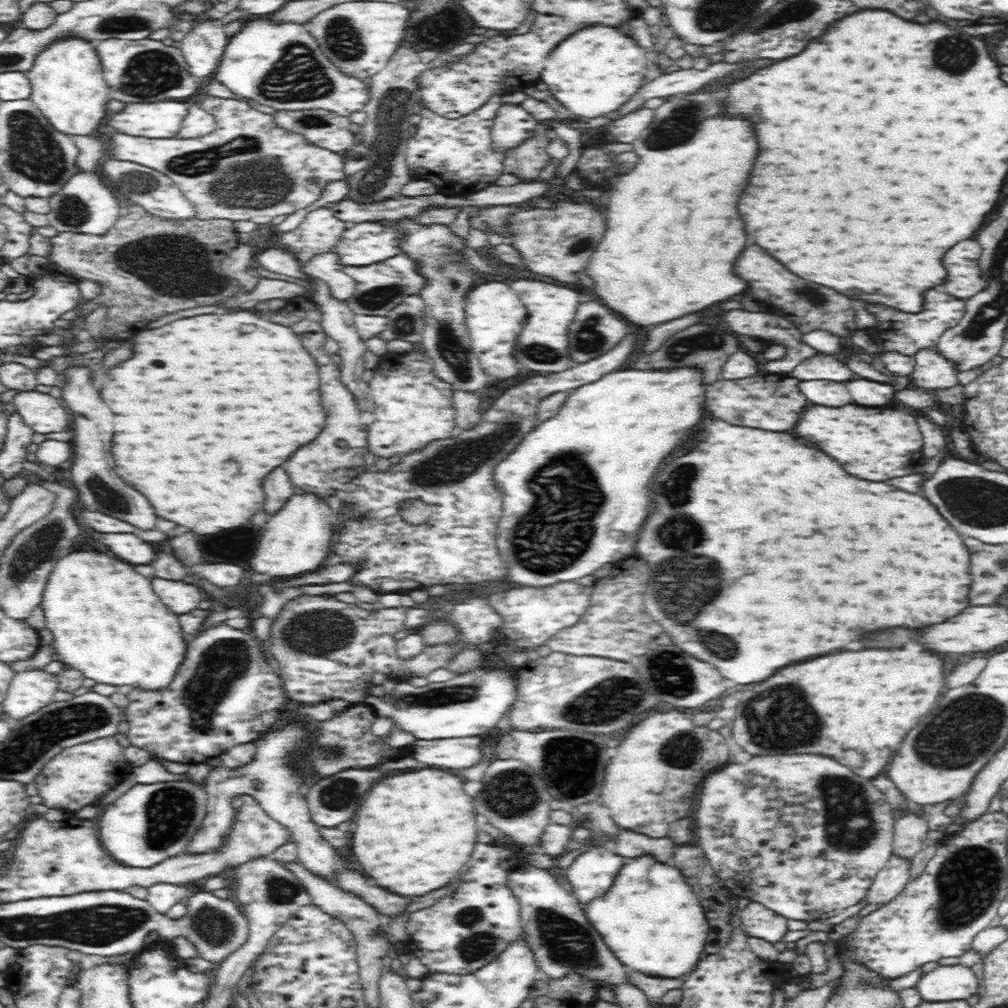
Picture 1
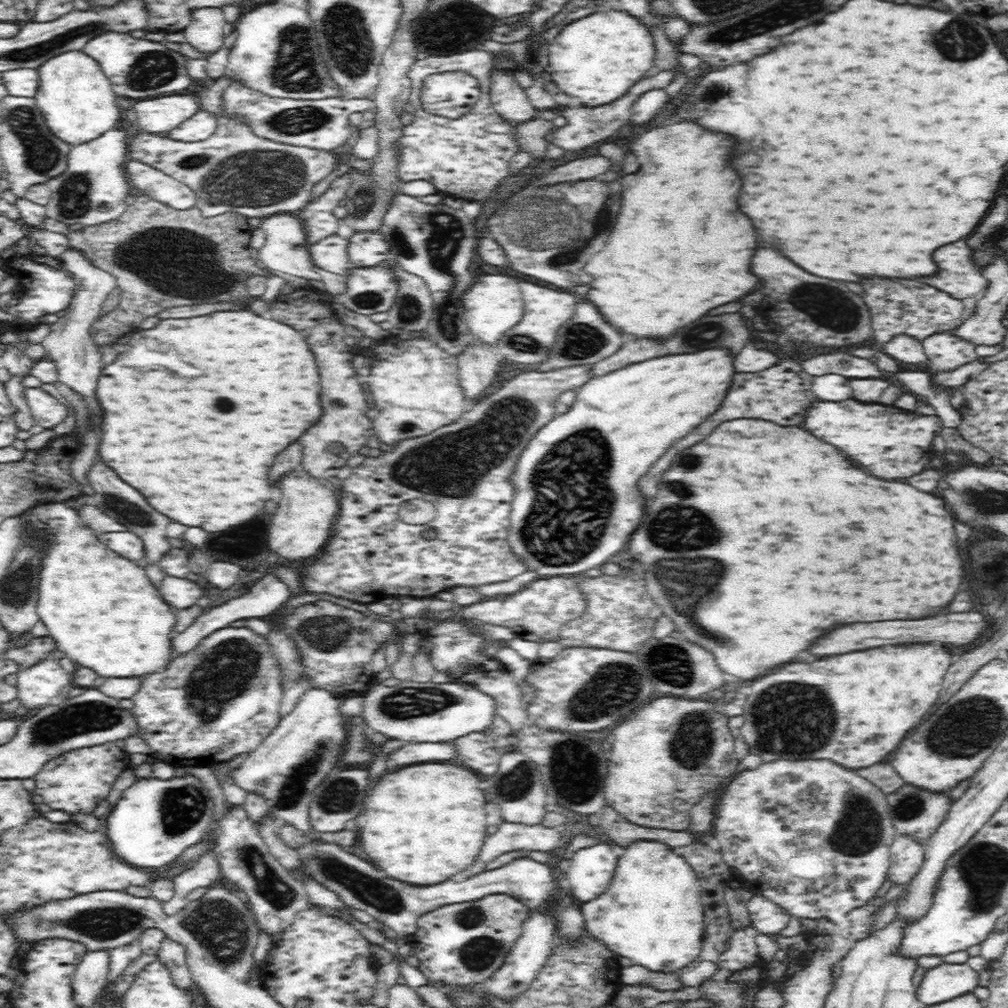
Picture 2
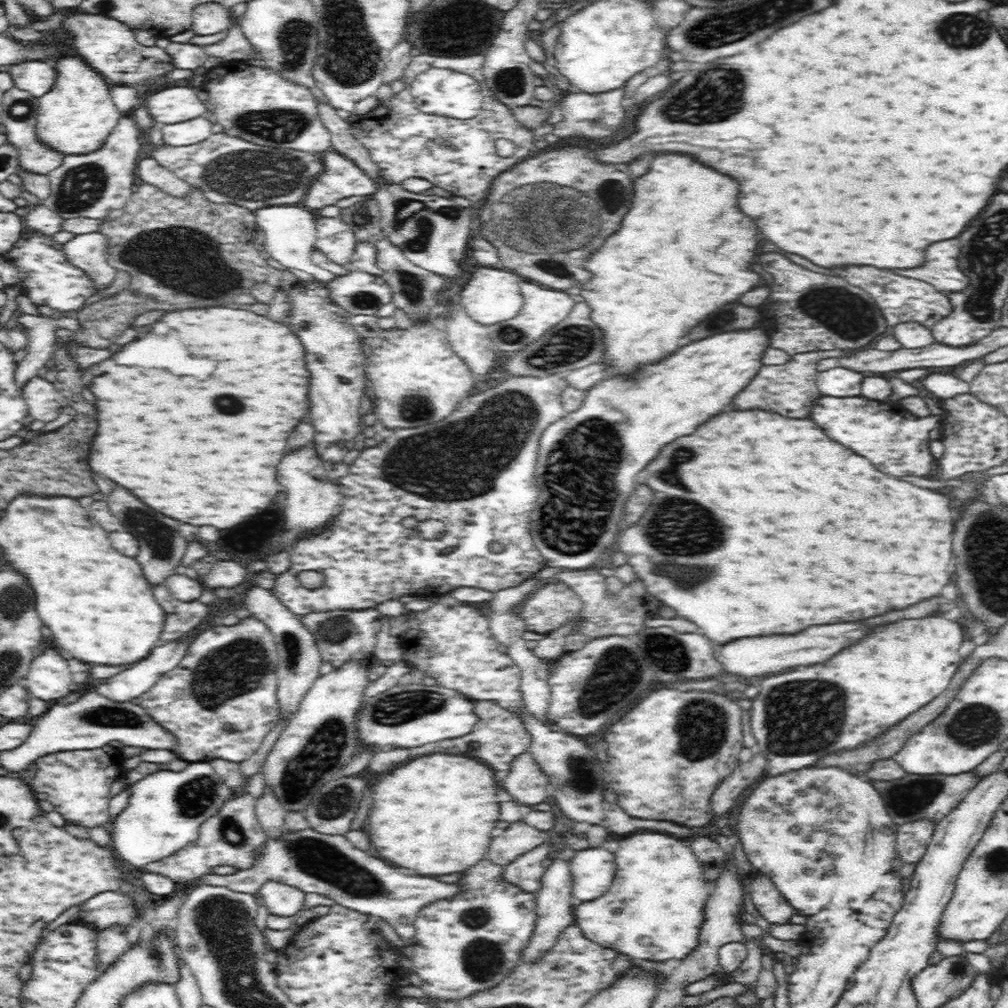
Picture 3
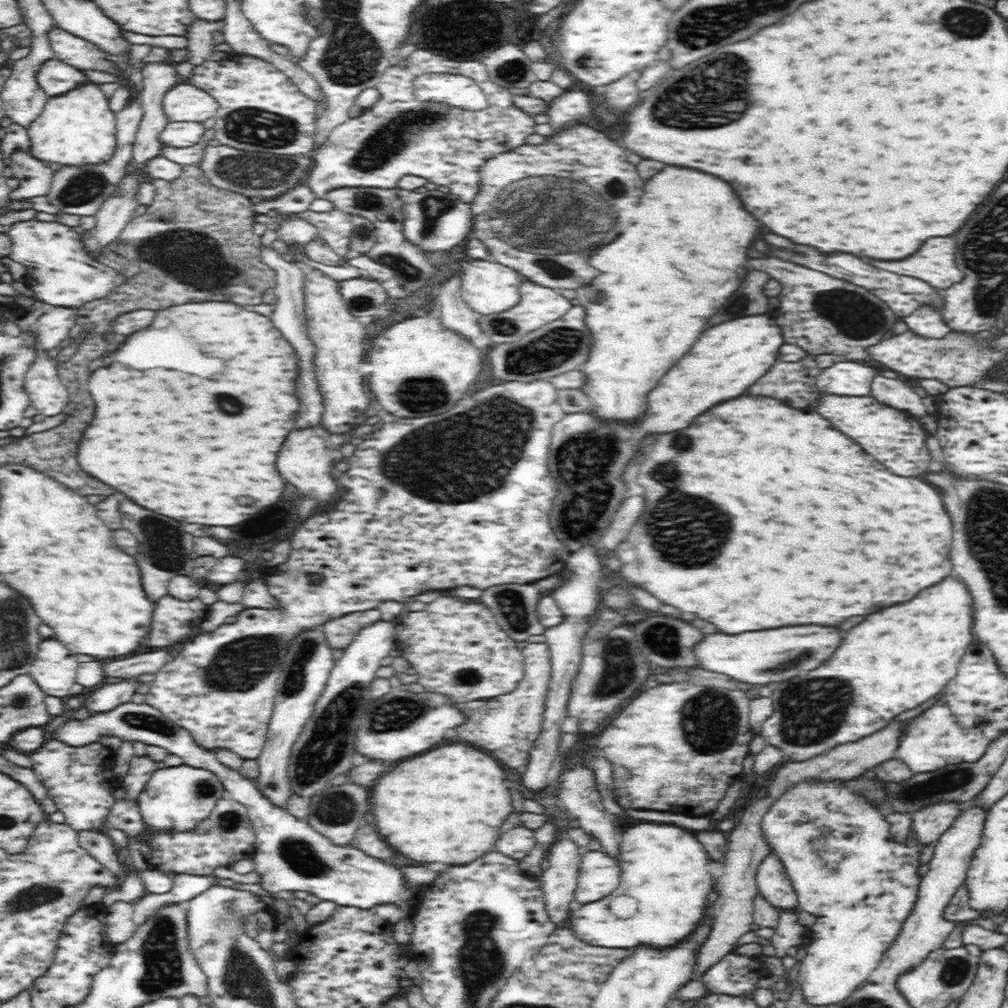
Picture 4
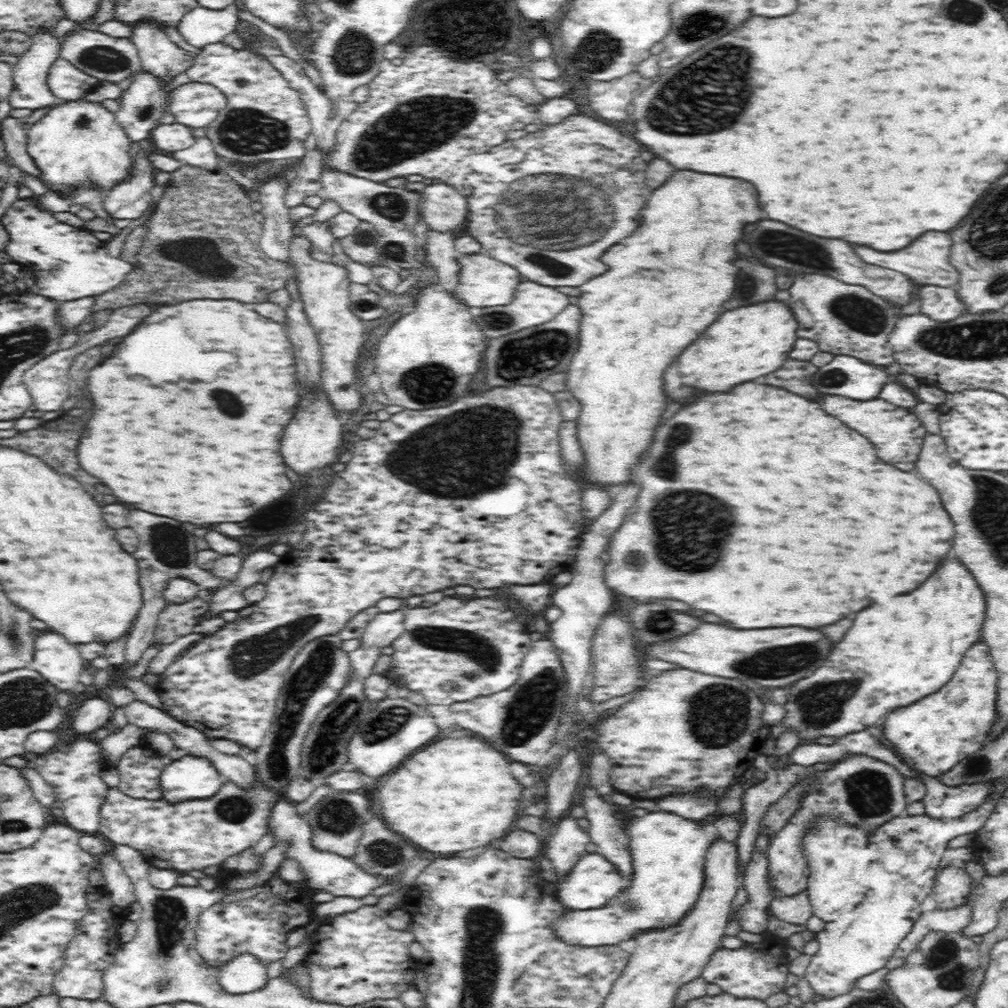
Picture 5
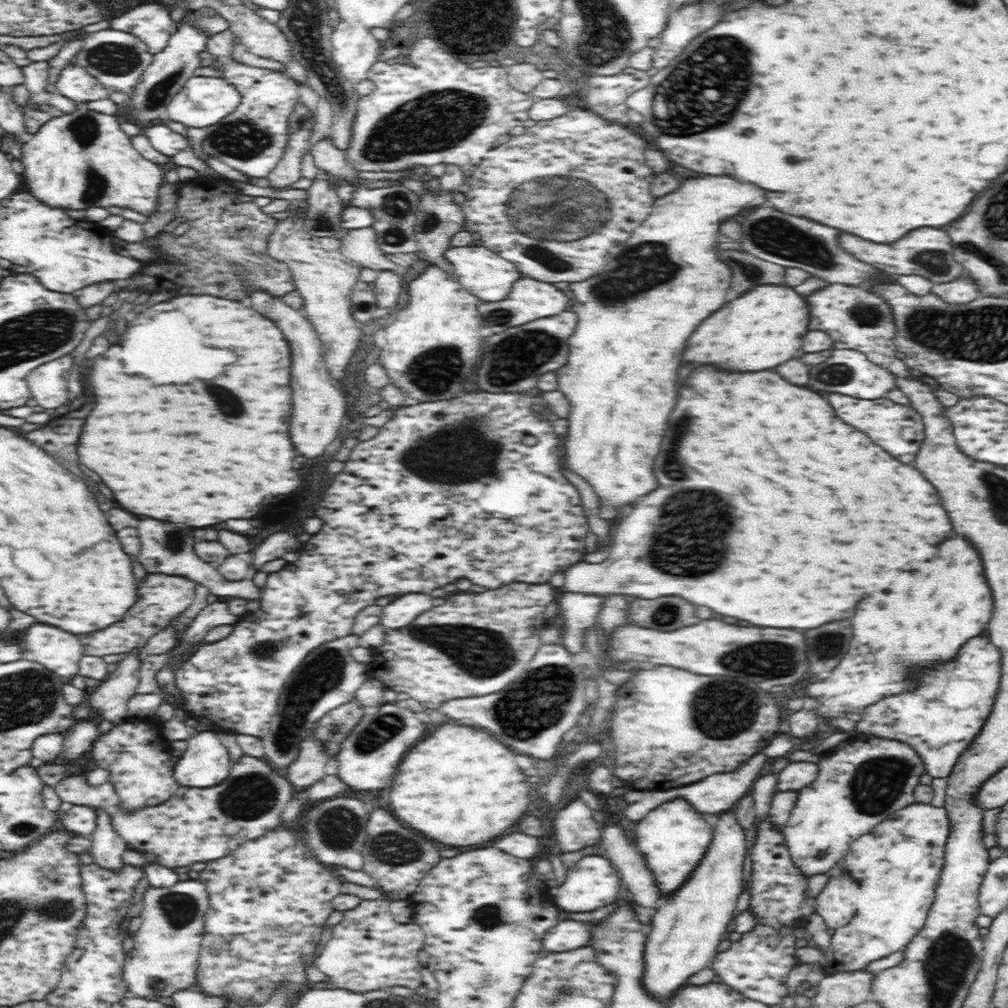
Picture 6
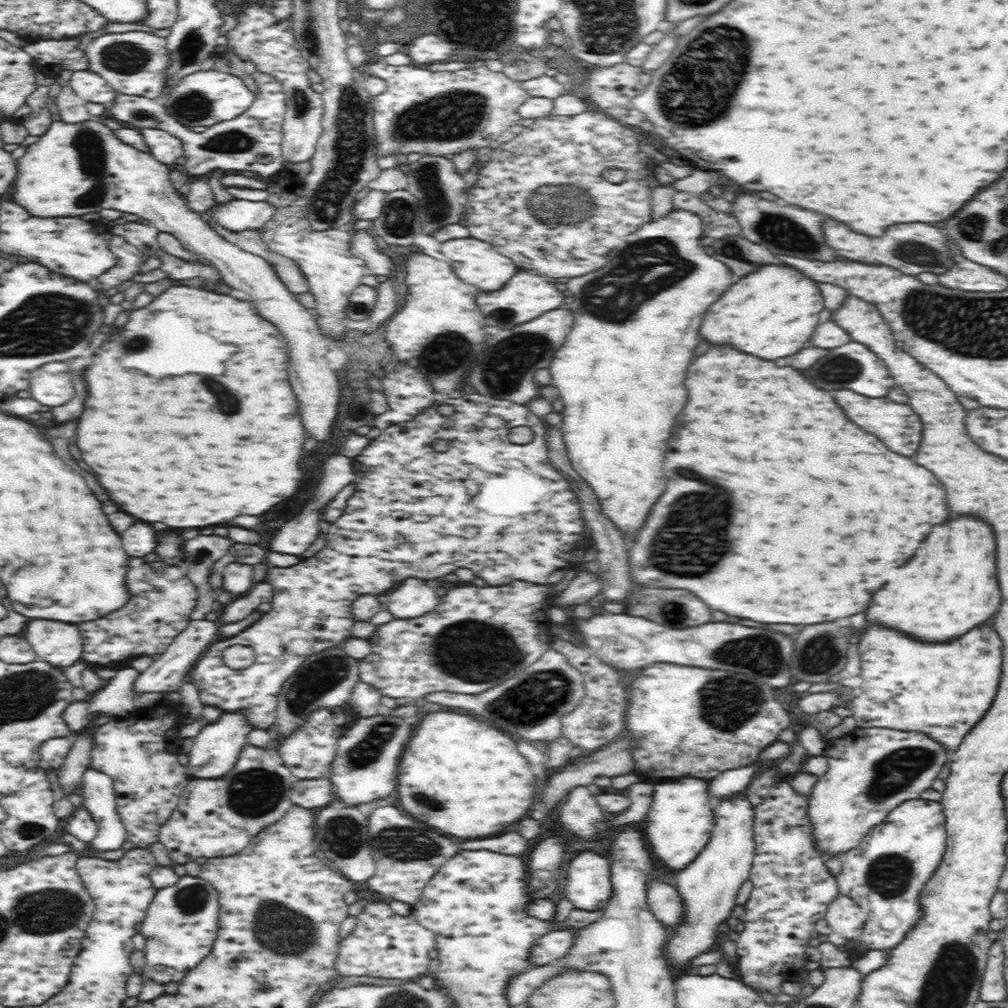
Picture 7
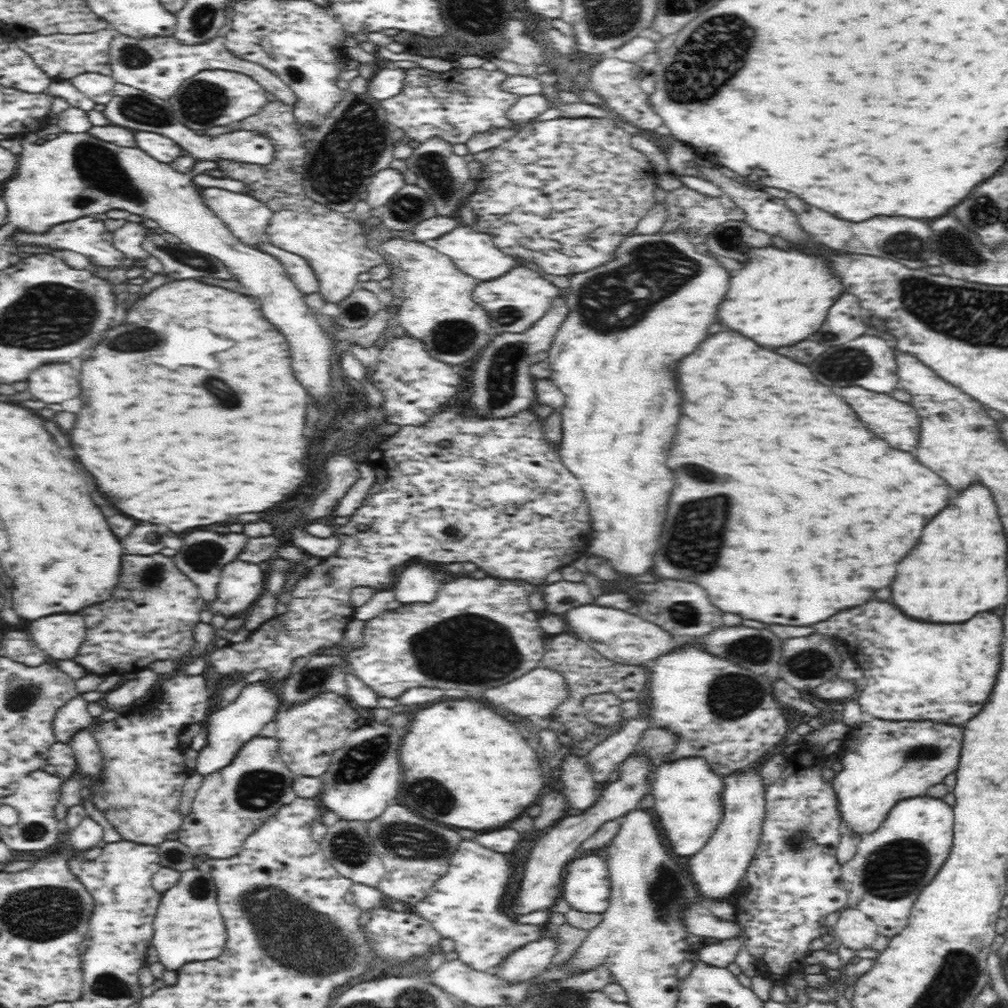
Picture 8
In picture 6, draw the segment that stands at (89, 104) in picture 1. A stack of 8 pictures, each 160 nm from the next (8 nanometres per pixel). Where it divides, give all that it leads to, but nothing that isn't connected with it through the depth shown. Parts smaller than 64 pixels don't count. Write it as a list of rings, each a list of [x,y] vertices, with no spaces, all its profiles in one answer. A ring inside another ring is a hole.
[[[82,106],[70,114],[55,113],[52,120],[42,124],[35,133],[29,134],[21,151],[21,162],[27,190],[52,207],[86,210],[91,206],[128,207],[146,216],[158,208],[158,188],[165,182],[165,167],[154,164],[138,154],[131,137],[122,132],[120,115],[106,115]]]

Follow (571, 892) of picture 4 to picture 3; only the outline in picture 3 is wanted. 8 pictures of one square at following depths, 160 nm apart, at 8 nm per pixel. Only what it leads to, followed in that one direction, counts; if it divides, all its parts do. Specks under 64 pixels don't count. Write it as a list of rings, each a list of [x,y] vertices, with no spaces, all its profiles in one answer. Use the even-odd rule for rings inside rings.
[[[554,860],[545,870],[544,876],[542,876],[540,890],[535,894],[536,920],[527,945],[521,950],[519,956],[519,963],[521,964],[536,964],[536,962],[540,962],[542,956],[546,956],[550,952],[550,948],[556,944],[560,933],[564,932],[565,928],[575,922],[572,910],[572,904],[575,903],[571,893],[572,874],[570,874],[571,871],[568,864],[568,861]]]

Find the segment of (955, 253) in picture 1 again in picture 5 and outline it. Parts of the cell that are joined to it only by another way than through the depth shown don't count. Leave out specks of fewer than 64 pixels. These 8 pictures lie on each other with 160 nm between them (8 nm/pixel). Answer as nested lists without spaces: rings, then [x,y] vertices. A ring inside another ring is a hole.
[[[928,232],[920,240],[916,240],[916,244],[910,244],[902,252],[874,252],[870,248],[856,248],[856,252],[864,262],[905,274],[921,286],[951,288],[959,281],[959,272],[951,263],[952,245],[950,234]]]

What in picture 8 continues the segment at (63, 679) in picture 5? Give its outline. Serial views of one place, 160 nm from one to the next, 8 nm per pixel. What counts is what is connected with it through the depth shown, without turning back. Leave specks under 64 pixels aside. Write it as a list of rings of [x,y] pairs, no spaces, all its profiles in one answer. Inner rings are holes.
[[[80,614],[51,615],[30,622],[28,634],[50,658],[73,660],[86,638],[86,626]]]

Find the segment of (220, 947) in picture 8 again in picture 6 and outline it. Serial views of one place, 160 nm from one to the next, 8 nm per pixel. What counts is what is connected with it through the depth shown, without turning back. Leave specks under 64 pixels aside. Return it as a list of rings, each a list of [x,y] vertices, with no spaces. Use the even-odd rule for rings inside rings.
[[[183,877],[170,888],[156,888],[148,885],[143,892],[143,907],[139,913],[142,923],[134,934],[134,947],[125,954],[121,968],[121,982],[125,984],[126,995],[157,1000],[172,998],[180,990],[200,991],[196,974],[199,966],[200,941],[203,933],[203,918],[209,907],[209,892],[199,879]]]

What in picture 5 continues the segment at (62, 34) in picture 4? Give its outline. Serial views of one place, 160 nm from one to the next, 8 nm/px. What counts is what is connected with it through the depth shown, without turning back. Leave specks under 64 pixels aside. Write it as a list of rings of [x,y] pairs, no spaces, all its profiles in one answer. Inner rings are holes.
[[[78,29],[67,32],[62,40],[59,58],[68,60],[78,70],[97,78],[119,84],[122,80],[141,71],[137,48],[130,38],[111,37],[93,29]]]

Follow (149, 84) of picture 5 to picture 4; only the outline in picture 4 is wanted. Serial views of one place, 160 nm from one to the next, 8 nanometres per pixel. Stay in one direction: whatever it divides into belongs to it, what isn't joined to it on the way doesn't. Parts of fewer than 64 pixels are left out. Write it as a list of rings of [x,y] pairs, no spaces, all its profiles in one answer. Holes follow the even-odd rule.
[[[133,99],[127,108],[115,114],[116,120],[116,148],[113,155],[105,161],[90,163],[88,165],[55,165],[54,178],[50,192],[47,194],[50,204],[59,213],[74,214],[76,216],[95,216],[102,204],[110,200],[112,196],[120,194],[120,186],[127,178],[130,164],[134,164],[133,147],[136,132],[142,120],[142,109],[139,102]]]

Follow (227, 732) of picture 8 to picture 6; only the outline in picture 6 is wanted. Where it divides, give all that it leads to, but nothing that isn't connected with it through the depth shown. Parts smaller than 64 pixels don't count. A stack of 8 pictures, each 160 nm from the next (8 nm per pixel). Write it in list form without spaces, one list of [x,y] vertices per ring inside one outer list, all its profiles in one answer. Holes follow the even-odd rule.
[[[212,731],[197,732],[173,764],[173,779],[184,788],[212,788],[229,777],[229,756]]]

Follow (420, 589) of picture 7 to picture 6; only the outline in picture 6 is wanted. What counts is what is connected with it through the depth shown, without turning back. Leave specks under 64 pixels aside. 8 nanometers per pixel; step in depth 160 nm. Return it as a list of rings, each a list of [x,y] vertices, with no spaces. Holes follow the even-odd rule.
[[[424,594],[396,597],[396,600],[383,608],[380,624],[386,628],[386,632],[400,631],[400,628],[409,626],[420,612],[432,608],[432,602],[434,600]]]

